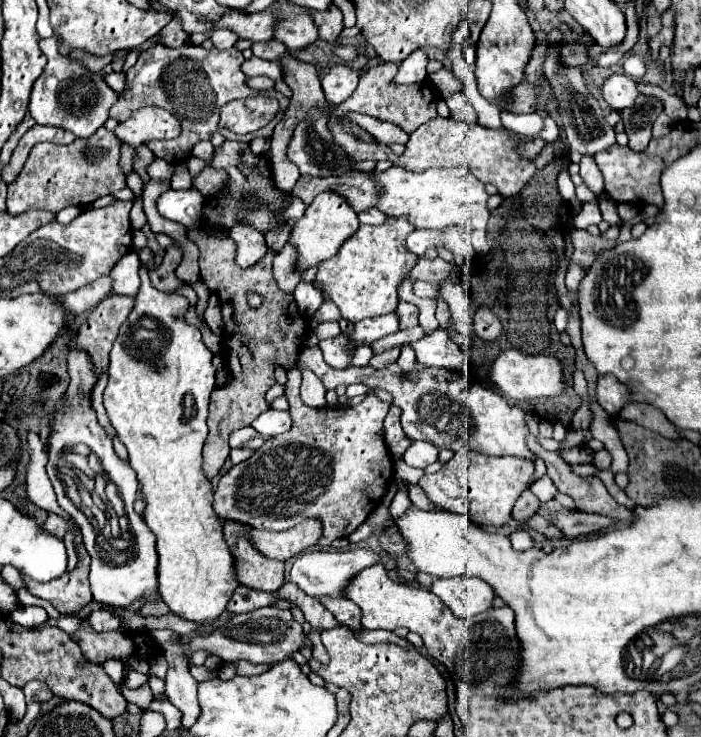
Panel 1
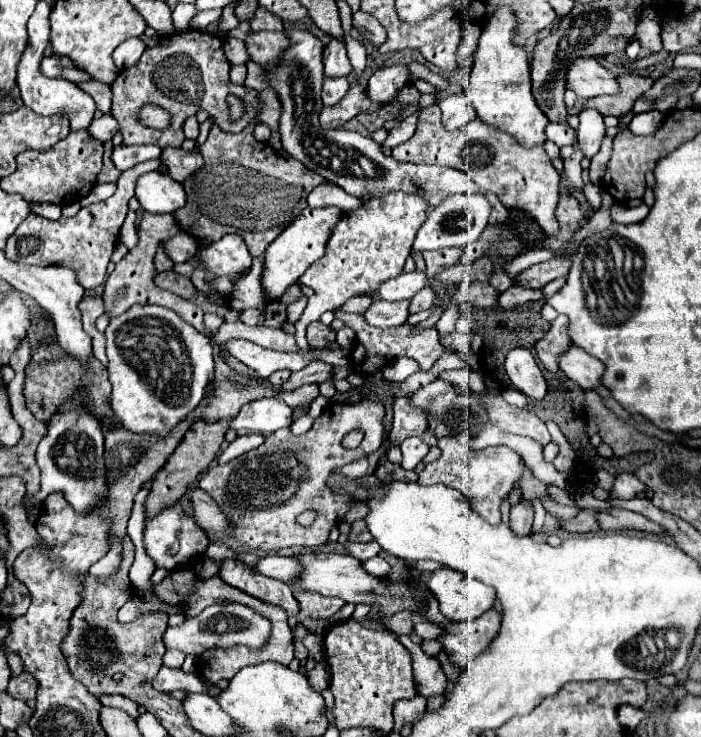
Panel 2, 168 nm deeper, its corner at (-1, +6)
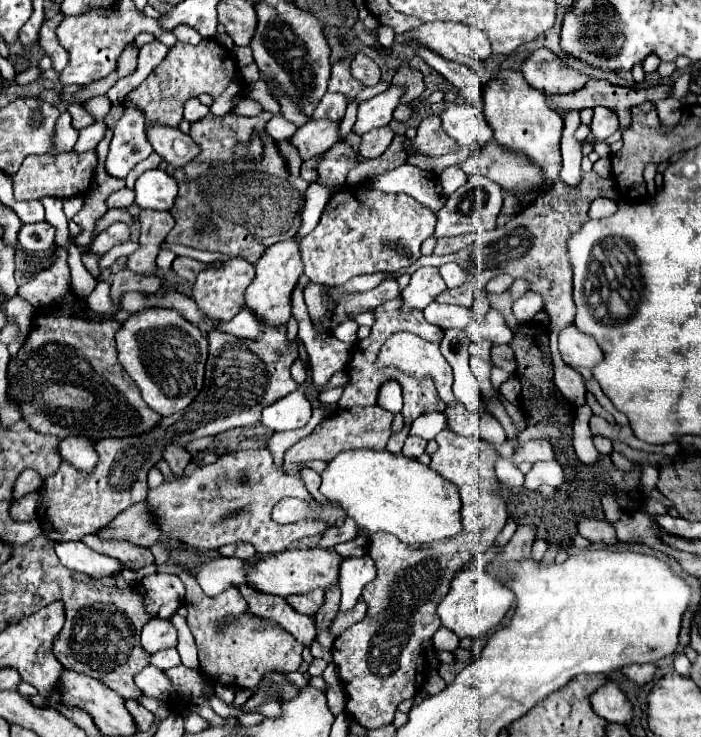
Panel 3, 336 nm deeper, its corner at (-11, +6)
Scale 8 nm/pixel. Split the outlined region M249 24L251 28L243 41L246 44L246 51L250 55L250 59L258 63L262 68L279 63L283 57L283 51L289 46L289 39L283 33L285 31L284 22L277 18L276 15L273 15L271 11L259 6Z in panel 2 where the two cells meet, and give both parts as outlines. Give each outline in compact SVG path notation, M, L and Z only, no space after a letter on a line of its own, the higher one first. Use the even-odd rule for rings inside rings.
M258 7L254 13L254 17L250 19L250 27L254 31L258 30L270 30L284 32L284 22L276 15L273 15L271 11Z
M252 28L243 40L250 59L262 68L274 66L283 57L283 51L289 46L289 39L283 32L258 30Z

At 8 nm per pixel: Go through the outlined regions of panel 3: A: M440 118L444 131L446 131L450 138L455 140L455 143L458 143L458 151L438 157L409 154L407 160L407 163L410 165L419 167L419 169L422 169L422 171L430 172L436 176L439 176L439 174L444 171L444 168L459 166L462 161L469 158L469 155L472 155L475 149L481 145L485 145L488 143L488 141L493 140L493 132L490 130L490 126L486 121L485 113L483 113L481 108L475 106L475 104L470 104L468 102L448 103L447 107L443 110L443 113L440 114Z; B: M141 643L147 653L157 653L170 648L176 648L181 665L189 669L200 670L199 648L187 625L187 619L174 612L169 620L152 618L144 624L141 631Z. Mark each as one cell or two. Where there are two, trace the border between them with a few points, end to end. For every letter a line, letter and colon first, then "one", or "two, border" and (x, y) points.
A: one
B: two, border (169, 619), (178, 631), (176, 647)

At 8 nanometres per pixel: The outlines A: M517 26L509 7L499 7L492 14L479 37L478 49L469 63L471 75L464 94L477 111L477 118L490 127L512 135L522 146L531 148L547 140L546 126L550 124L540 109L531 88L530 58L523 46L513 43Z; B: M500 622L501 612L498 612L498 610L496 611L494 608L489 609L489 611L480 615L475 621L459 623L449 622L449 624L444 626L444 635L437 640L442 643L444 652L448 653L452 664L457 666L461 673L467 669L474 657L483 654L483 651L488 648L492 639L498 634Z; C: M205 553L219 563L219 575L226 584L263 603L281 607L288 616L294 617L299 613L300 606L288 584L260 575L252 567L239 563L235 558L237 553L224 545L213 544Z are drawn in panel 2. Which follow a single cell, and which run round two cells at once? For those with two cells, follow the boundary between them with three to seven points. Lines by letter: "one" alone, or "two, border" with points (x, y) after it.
A: one
B: one
C: one

